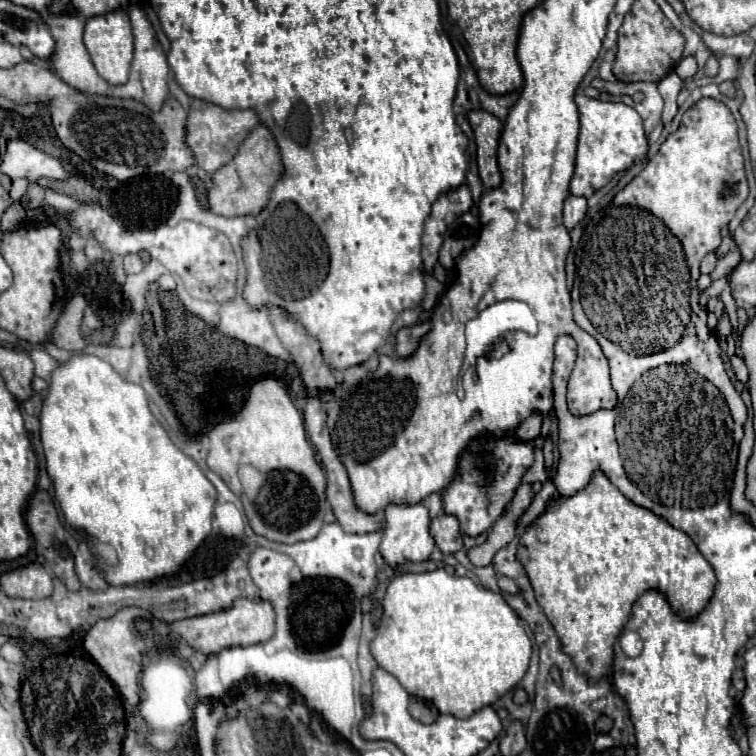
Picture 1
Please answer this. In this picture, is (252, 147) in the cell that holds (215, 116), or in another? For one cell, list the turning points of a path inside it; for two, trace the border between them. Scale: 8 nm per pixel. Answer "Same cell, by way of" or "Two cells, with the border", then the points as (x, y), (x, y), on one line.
Two cells, with the border (209, 176), (234, 158), (240, 143), (243, 143), (244, 139), (250, 134), (250, 131), (261, 122)

